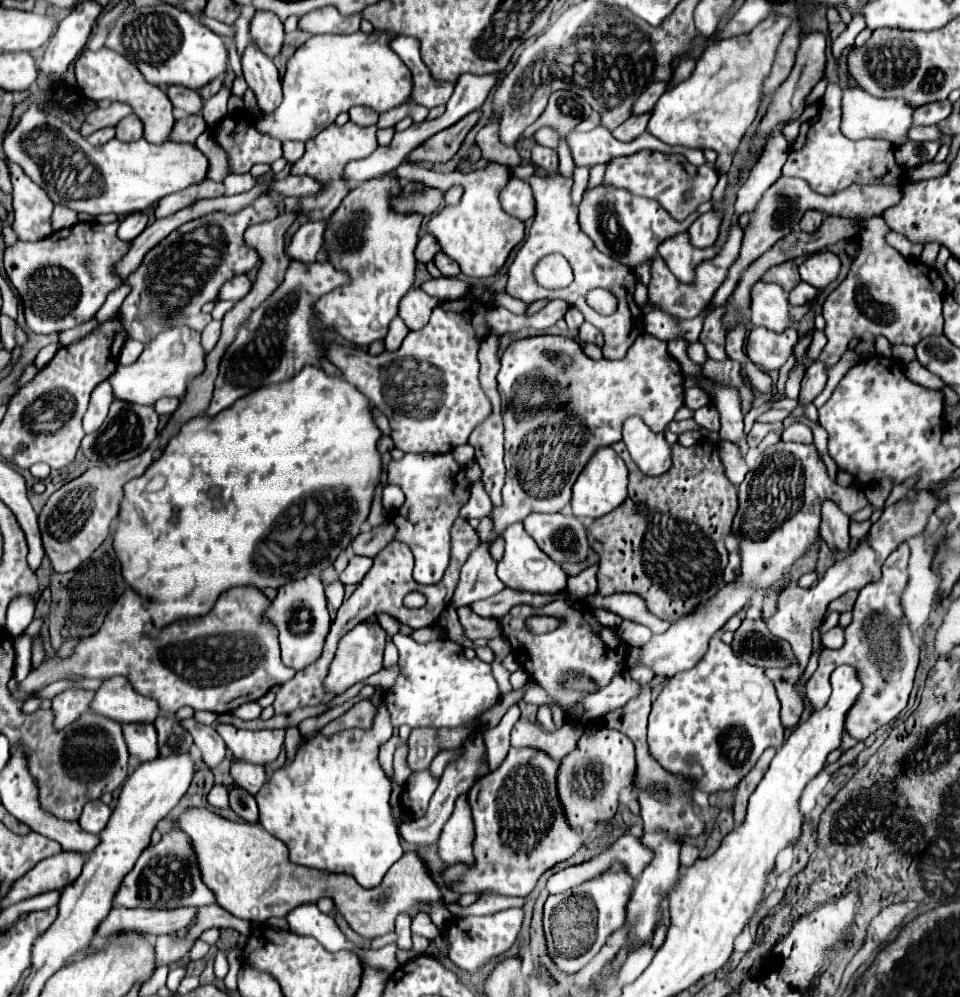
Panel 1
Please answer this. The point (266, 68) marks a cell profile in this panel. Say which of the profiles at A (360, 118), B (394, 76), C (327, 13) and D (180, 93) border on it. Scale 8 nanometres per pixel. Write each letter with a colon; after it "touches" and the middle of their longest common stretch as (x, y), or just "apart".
A: apart
B: touches (280, 101)
C: apart
D: apart

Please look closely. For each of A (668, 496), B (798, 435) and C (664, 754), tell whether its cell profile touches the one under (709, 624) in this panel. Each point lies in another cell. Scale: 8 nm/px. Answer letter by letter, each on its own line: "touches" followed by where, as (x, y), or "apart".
A: touches (697, 606)
B: touches (796, 442)
C: touches (697, 662)

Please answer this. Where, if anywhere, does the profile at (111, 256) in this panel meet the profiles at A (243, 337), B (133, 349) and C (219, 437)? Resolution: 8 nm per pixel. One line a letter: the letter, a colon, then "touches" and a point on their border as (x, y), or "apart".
A: apart
B: apart
C: apart

